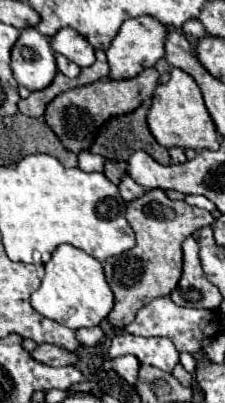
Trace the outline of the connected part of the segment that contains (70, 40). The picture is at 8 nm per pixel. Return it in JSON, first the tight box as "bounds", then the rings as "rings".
{"bounds":[50,28,94,68],"rings":[[[62,28],[52,40],[50,40],[54,52],[64,54],[68,60],[76,62],[80,68],[92,66],[94,64],[94,48],[90,46],[90,42],[80,36],[74,28]]]}

